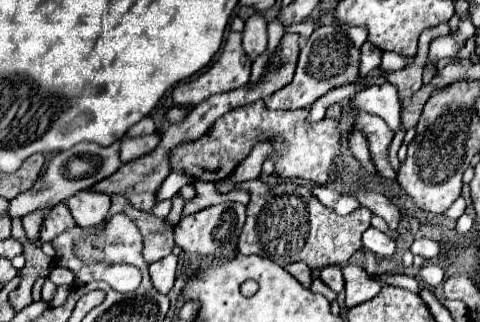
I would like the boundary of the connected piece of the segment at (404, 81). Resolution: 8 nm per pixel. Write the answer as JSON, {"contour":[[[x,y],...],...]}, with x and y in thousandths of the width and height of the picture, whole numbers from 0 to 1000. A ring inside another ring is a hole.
{"contour":[[[921,68],[921,75],[879,99],[875,124],[871,124],[871,161],[863,174],[863,199],[846,205],[838,217],[825,217],[825,224],[800,224],[796,217],[796,236],[804,236],[804,248],[817,255],[842,304],[854,304],[879,267],[879,217],[883,217],[883,193],[888,193],[888,174],[892,174],[896,124],[908,118],[908,112],[925,112],[933,99],[938,99],[938,75],[933,68]]]}

